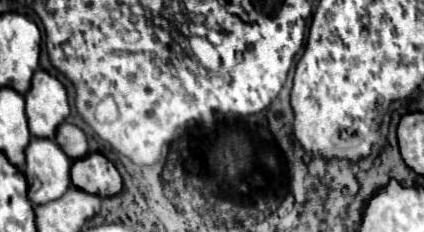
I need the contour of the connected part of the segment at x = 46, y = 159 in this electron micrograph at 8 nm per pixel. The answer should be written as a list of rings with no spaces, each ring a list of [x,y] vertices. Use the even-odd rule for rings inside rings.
[[[31,137],[29,147],[25,149],[25,177],[31,185],[39,181],[39,189],[29,189],[27,197],[33,205],[49,203],[59,199],[71,187],[71,159],[57,147],[53,139]]]

